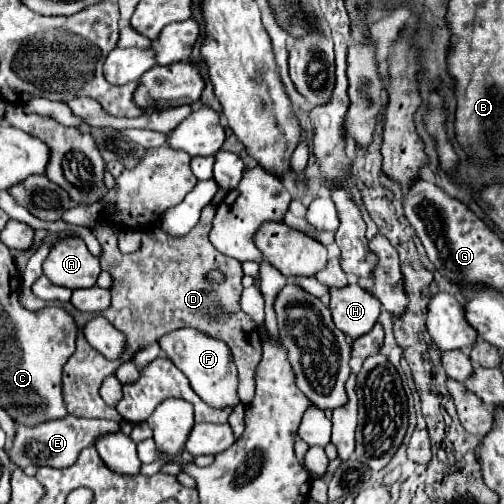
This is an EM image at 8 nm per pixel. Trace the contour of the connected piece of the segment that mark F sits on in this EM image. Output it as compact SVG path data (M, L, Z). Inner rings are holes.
M178 329L170 335L164 335L160 347L166 353L166 357L174 361L174 365L188 377L194 393L204 403L208 403L214 409L236 407L240 403L238 393L236 393L238 373L236 373L236 367L232 363L232 355L226 343L222 343L220 339L202 335L200 331L194 331L194 329Z

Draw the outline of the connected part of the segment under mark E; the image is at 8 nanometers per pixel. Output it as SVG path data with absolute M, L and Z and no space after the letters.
M66 415L62 419L50 419L32 427L24 423L16 423L16 435L12 439L12 445L6 447L6 453L10 461L18 465L20 469L28 465L48 465L48 467L64 469L64 467L74 465L78 453L84 447L94 445L94 439L110 431L118 431L118 423L106 421L106 419L80 419L72 415Z

